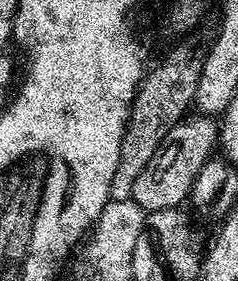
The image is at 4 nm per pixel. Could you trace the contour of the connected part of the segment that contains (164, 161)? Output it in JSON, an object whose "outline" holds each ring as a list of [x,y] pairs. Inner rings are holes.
{"outline":[[[190,115],[178,122],[162,140],[162,146],[148,159],[148,167],[140,171],[136,183],[132,183],[130,200],[147,213],[178,209],[189,198],[192,187],[205,167],[206,162],[215,156],[214,144],[220,141],[220,125],[210,115]]]}

